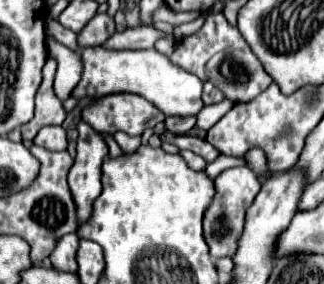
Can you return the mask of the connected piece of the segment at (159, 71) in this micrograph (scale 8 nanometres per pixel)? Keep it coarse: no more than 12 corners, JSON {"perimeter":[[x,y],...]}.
{"perimeter":[[82,48],[71,97],[132,92],[196,116],[202,82],[150,50]]}

